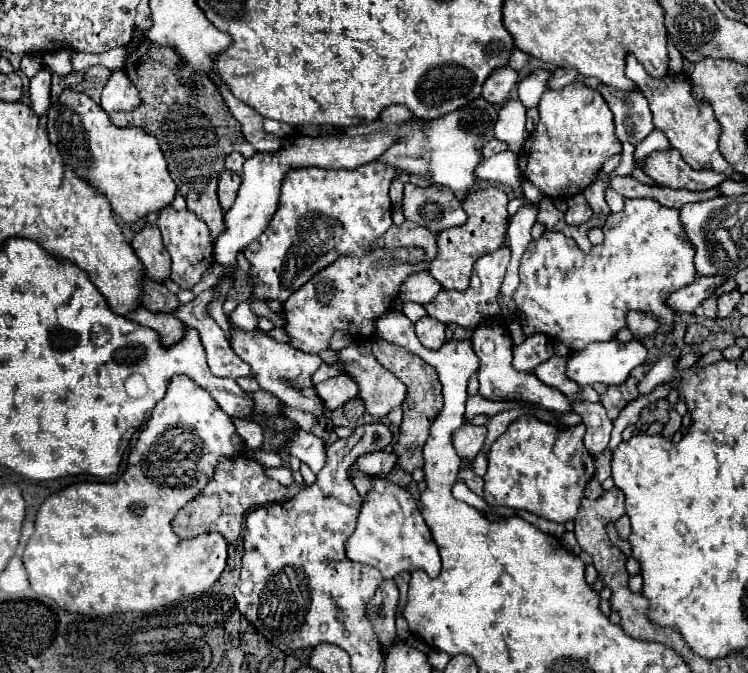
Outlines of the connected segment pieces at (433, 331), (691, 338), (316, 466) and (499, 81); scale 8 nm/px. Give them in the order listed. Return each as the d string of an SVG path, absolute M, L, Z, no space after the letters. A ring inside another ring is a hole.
M433 317L419 319L415 323L415 333L427 349L439 349L445 343L445 325Z
M691 323L689 329L687 329L687 333L685 333L685 343L687 343L687 345L703 343L703 341L707 339L707 335L709 335L709 329L707 329L707 327L703 327L703 325L699 325L699 323Z
M297 427L287 449L291 451L291 455L301 459L305 465L309 465L309 469L313 473L319 473L325 467L325 459L327 459L325 457L325 443L319 437L315 437L313 433L305 433Z
M511 67L495 69L487 83L483 85L483 97L493 103L493 105L503 105L507 99L511 99L511 91L519 81L519 73L513 71Z

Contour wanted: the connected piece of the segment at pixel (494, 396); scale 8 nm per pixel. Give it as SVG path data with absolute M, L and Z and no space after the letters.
M481 323L471 339L473 351L479 357L479 369L477 369L477 379L479 379L479 395L491 401L529 401L535 403L543 409L549 411L557 411L557 413L567 413L571 411L569 407L569 399L545 385L543 381L539 381L535 377L535 373L527 373L527 371L517 371L511 367L511 339L509 339L509 331L505 325L501 323Z

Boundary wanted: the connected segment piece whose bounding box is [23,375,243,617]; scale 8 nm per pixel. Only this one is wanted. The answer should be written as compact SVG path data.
M173 377L167 395L155 405L147 429L141 431L139 441L129 457L127 471L117 483L77 483L47 497L35 517L35 533L25 545L23 565L29 573L31 589L37 595L55 599L59 607L69 613L83 613L101 617L125 611L151 613L157 607L169 605L179 597L201 593L209 589L225 569L227 543L217 532L204 533L195 538L181 539L171 529L171 519L177 509L201 493L211 479L217 459L221 455L239 455L243 439L235 433L231 417L219 411L215 399L207 391L197 389L191 379Z

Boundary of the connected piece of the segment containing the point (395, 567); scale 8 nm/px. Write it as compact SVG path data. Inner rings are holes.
M385 479L373 481L367 499L369 501L363 501L355 533L347 539L347 557L379 569L385 579L415 569L423 569L429 577L437 577L441 571L441 557L415 499L405 489Z

